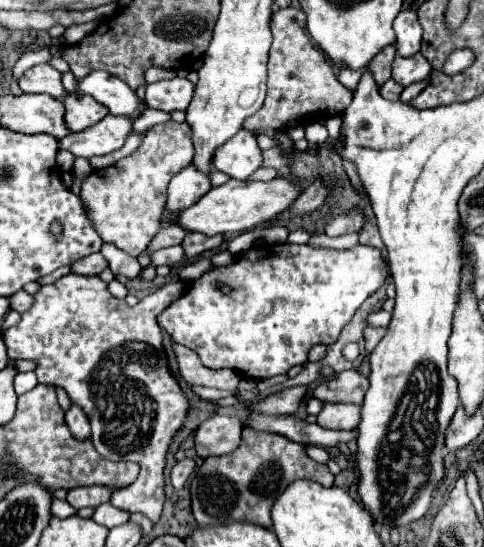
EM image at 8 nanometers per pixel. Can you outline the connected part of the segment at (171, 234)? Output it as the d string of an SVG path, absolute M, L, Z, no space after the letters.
M169 226L157 232L157 236L149 242L149 250L159 250L159 248L167 248L167 246L175 246L181 244L185 240L185 236L189 234L189 230L181 230L179 226Z

